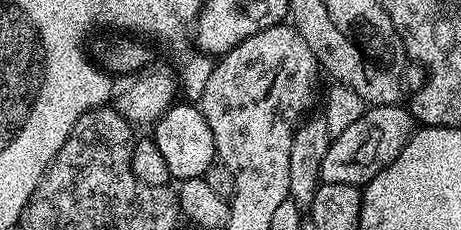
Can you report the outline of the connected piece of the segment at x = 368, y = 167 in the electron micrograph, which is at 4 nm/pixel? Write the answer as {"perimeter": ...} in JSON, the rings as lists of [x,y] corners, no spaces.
{"perimeter":[[[394,103],[381,107],[369,106],[362,117],[354,121],[354,125],[349,125],[343,133],[338,133],[328,144],[326,157],[322,157],[320,166],[321,183],[363,188],[375,175],[382,173],[382,169],[389,167],[398,153],[402,153],[417,127],[418,124],[407,106]]]}

